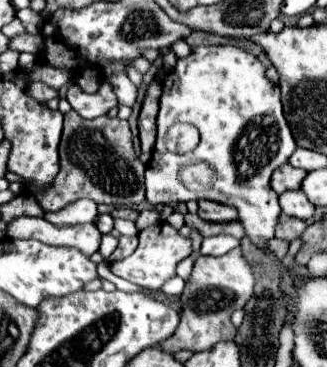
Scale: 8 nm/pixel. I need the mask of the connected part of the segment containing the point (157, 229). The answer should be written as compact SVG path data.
M157 223L153 227L147 227L139 231L139 247L133 255L129 255L123 261L115 261L111 265L111 271L135 285L147 287L147 289L161 289L161 285L175 275L175 267L179 261L189 257L191 251L191 239L183 237L177 229L173 229L169 223Z

